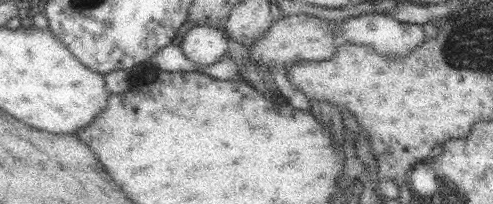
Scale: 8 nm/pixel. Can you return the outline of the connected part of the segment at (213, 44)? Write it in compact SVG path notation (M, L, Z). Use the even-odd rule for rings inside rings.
M193 26L183 37L185 56L201 67L222 61L229 53L229 39L223 28Z

